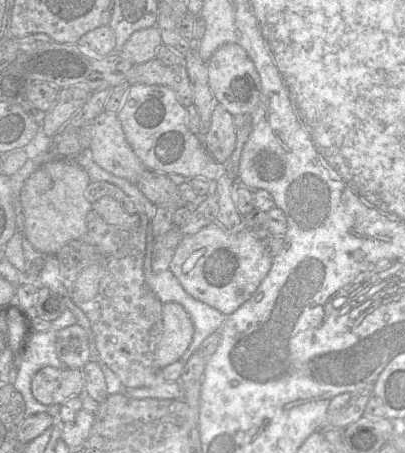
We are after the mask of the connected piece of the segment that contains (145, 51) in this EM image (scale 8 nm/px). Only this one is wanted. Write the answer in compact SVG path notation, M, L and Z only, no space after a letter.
M153 26L133 32L118 53L133 65L138 65L154 59L162 44L160 31Z

